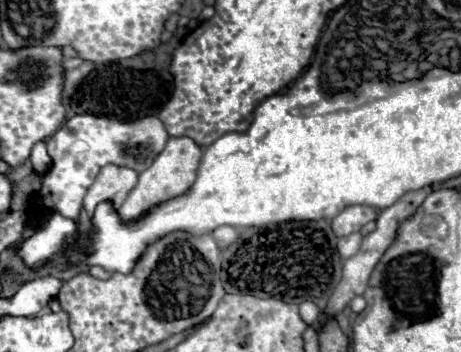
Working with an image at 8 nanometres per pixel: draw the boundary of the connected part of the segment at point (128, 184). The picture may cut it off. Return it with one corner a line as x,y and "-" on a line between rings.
104,166
100,170
100,174
96,176
96,182
88,188
88,192
84,196
84,210
88,212
88,216
94,214
96,204
102,200
110,200
118,208
124,202
124,198
128,196
128,190
132,190
132,186
136,186
136,178
138,178
138,174
132,168

